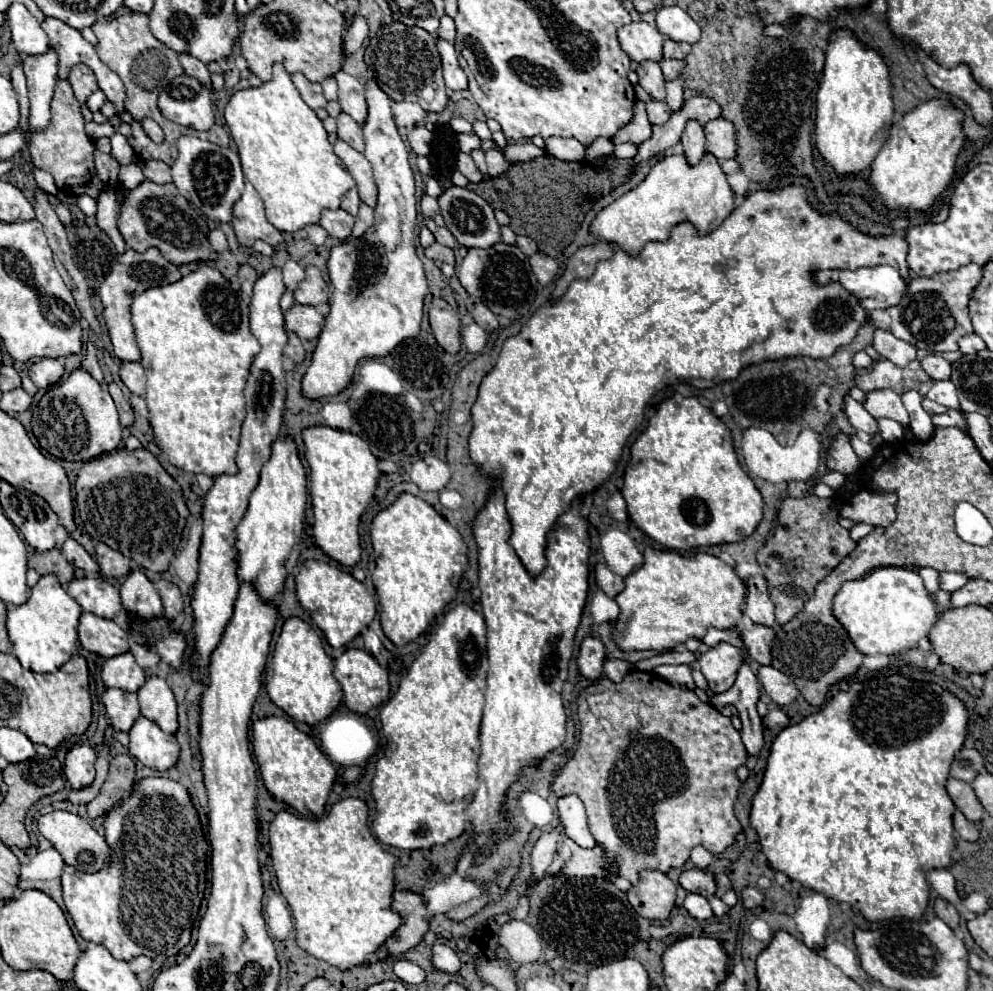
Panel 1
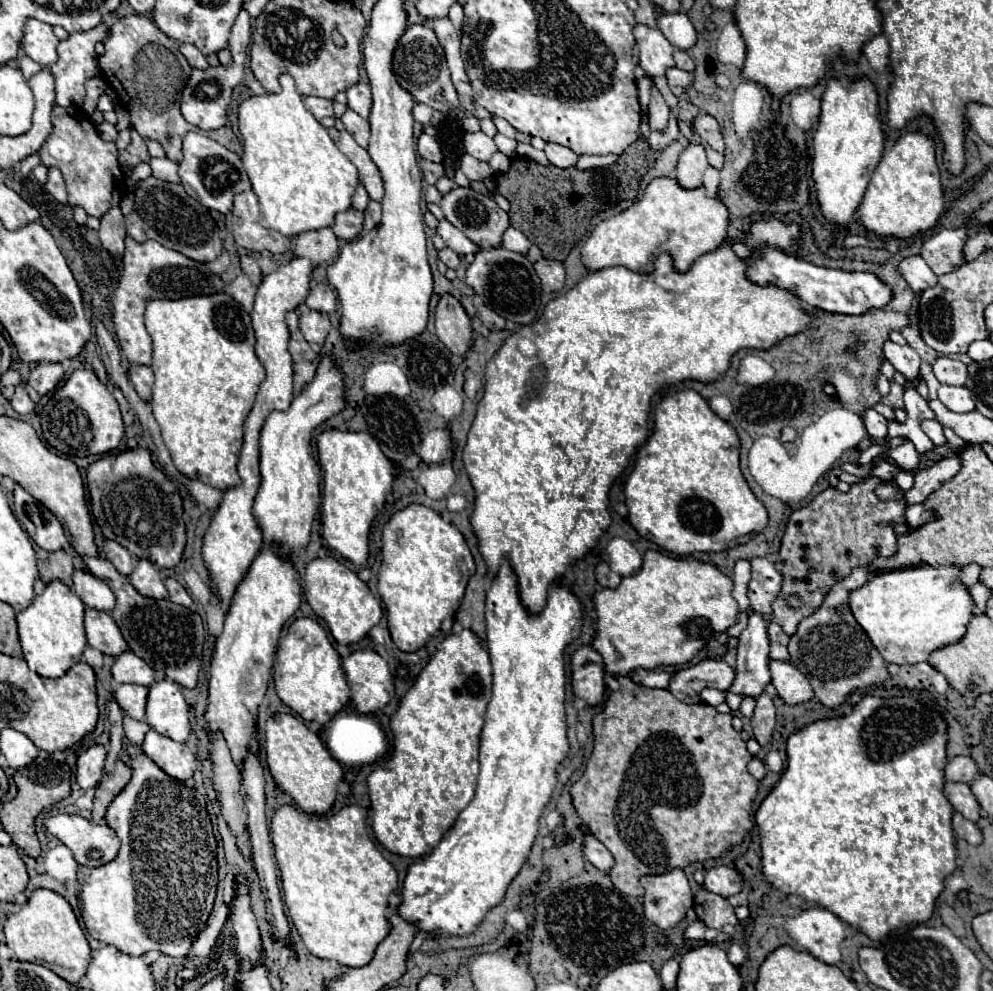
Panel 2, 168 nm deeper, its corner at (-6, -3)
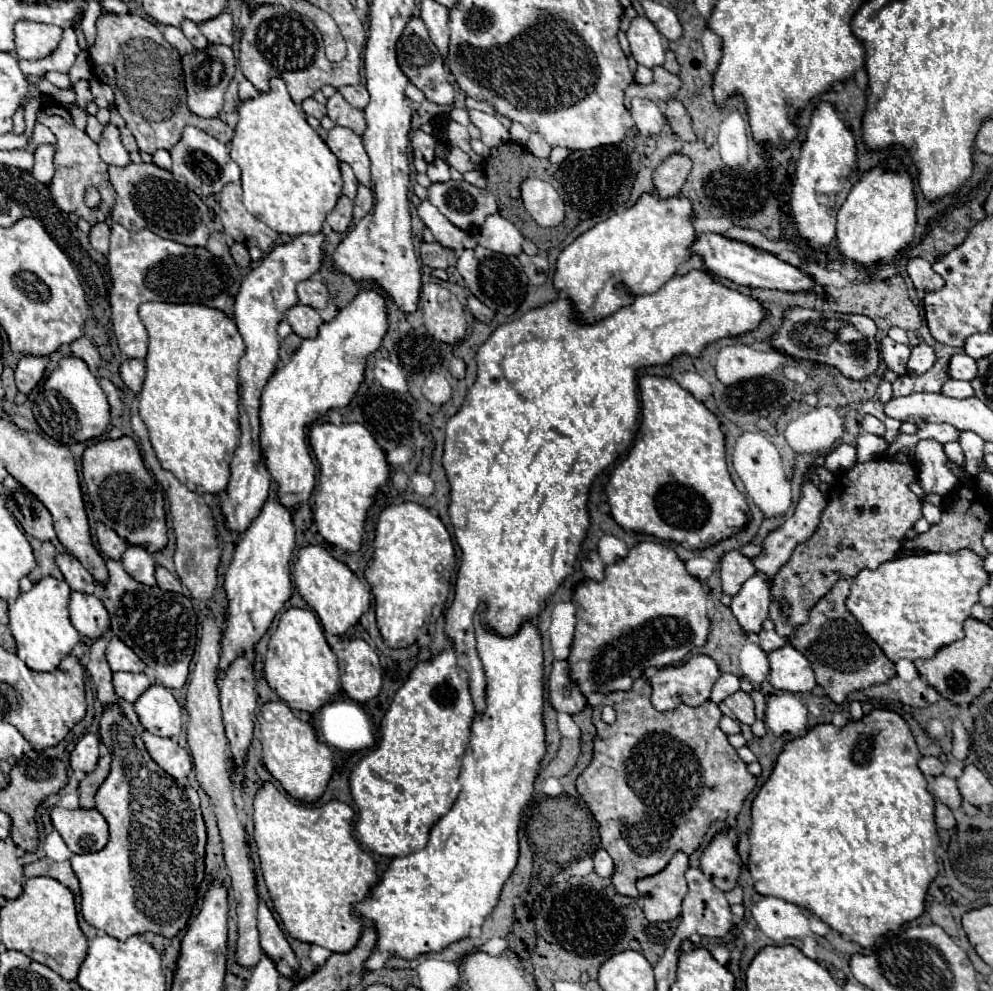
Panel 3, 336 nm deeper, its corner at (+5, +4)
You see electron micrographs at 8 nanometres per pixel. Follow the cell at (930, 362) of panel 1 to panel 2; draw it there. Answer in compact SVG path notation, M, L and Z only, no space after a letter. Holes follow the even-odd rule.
M941 356L933 362L933 374L941 384L963 386L967 380L967 366L955 358Z

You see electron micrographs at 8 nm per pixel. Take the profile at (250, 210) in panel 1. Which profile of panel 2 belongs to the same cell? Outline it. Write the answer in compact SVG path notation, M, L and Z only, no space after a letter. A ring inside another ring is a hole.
M245 190L235 196L233 202L233 236L235 242L247 250L269 250L273 254L285 254L291 248L291 240L275 230L261 226L259 200L253 190Z

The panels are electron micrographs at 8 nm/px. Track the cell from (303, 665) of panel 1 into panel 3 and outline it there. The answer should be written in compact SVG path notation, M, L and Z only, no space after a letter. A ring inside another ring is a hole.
M290 607L282 613L278 629L272 633L264 661L268 685L288 703L290 709L314 713L340 691L338 659L326 643L322 625L310 609Z

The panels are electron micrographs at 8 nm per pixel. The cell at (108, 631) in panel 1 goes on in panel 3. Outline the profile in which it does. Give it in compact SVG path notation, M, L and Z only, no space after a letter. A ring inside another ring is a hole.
M78 591L70 593L70 621L78 633L88 639L100 637L100 633L110 627L110 617L104 603L96 595Z

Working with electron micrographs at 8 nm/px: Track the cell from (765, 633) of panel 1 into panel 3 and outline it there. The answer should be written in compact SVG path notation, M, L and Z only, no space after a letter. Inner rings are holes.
M766 619L766 621L762 623L762 631L758 633L758 637L760 637L760 647L762 647L766 653L770 653L770 651L780 649L780 647L786 645L786 639L782 639L782 637L776 633L774 623L772 623L770 619Z

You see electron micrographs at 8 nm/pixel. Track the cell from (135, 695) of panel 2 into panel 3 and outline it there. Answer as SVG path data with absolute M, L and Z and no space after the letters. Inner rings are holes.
M114 673L116 695L130 703L134 703L150 685L152 681L146 673Z

